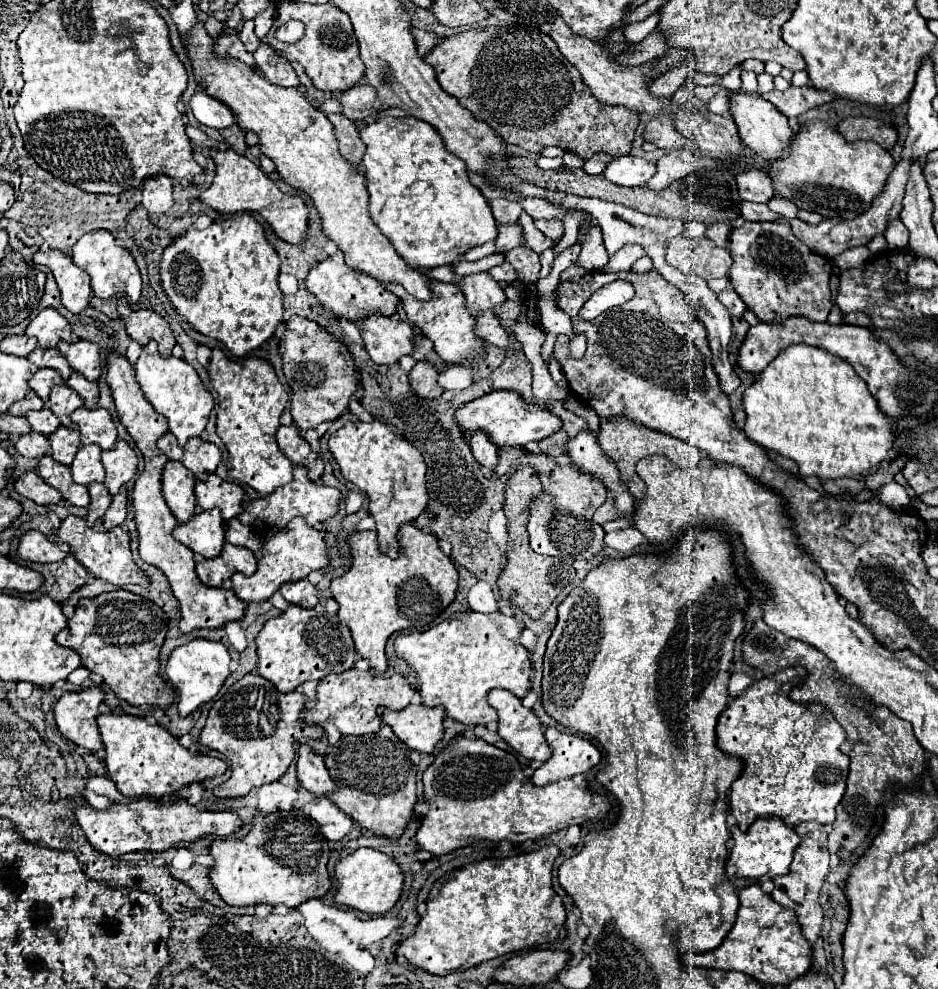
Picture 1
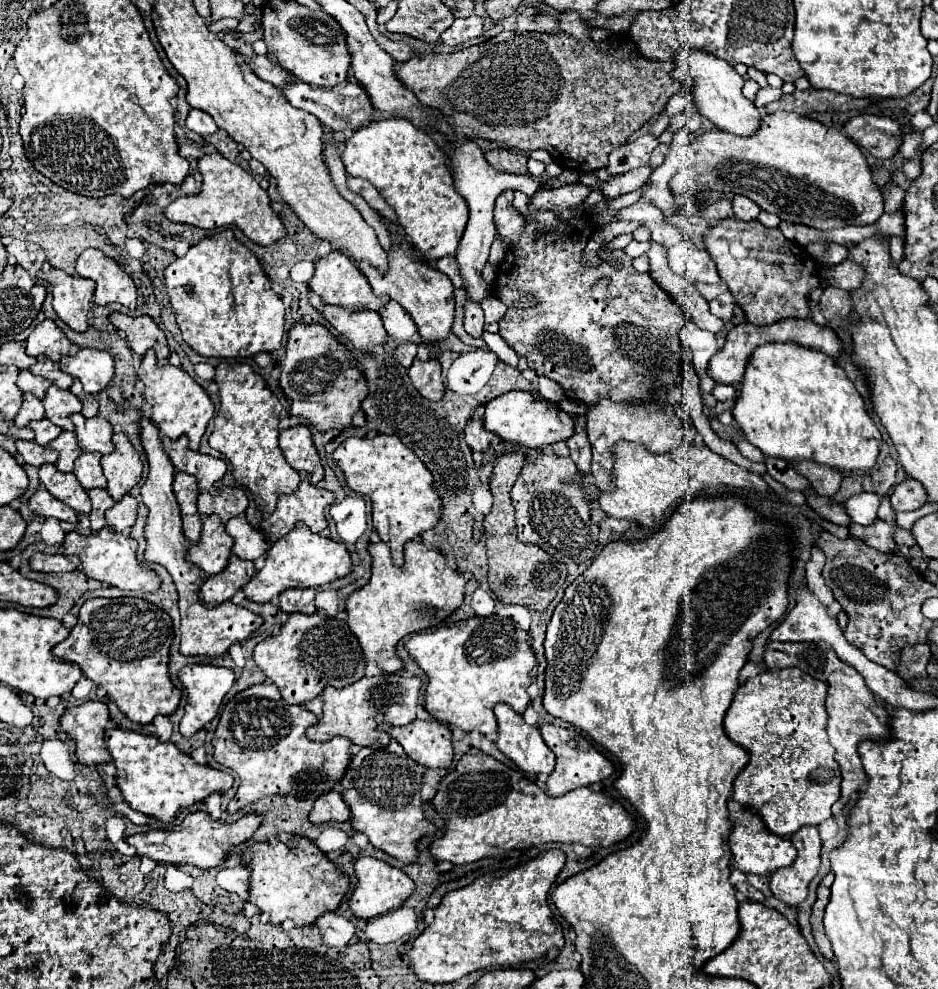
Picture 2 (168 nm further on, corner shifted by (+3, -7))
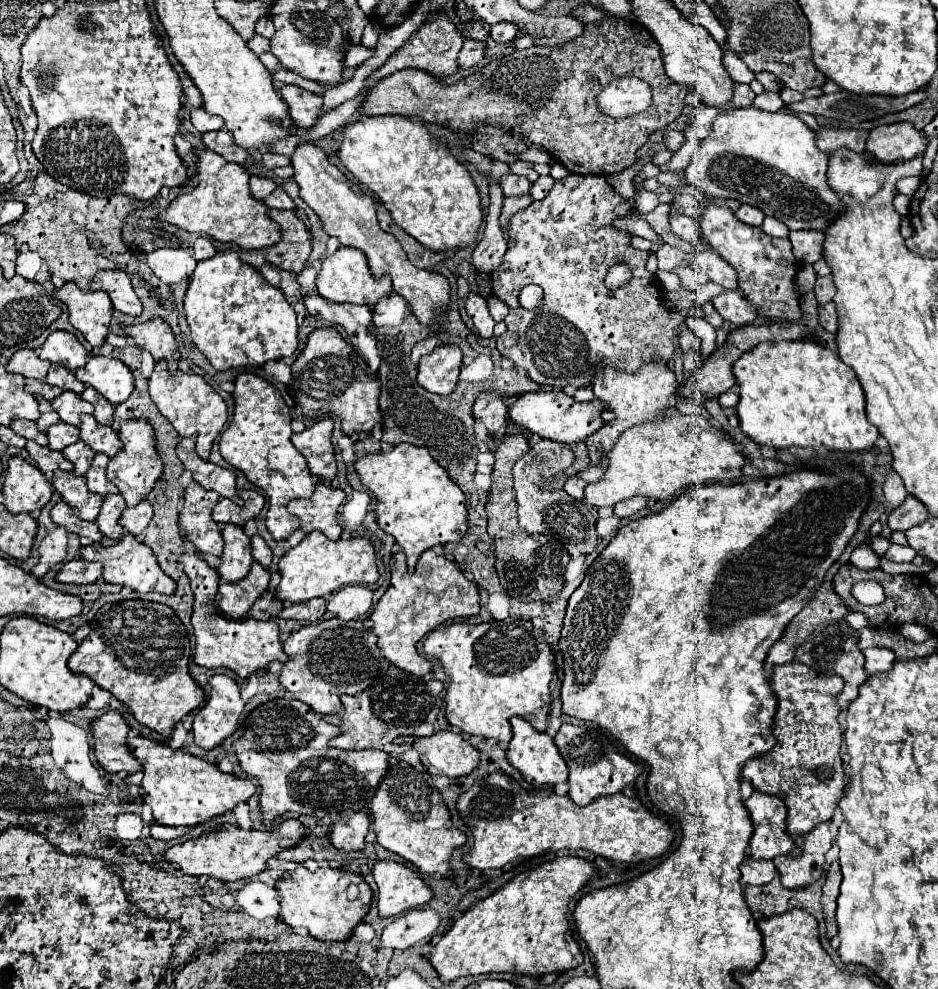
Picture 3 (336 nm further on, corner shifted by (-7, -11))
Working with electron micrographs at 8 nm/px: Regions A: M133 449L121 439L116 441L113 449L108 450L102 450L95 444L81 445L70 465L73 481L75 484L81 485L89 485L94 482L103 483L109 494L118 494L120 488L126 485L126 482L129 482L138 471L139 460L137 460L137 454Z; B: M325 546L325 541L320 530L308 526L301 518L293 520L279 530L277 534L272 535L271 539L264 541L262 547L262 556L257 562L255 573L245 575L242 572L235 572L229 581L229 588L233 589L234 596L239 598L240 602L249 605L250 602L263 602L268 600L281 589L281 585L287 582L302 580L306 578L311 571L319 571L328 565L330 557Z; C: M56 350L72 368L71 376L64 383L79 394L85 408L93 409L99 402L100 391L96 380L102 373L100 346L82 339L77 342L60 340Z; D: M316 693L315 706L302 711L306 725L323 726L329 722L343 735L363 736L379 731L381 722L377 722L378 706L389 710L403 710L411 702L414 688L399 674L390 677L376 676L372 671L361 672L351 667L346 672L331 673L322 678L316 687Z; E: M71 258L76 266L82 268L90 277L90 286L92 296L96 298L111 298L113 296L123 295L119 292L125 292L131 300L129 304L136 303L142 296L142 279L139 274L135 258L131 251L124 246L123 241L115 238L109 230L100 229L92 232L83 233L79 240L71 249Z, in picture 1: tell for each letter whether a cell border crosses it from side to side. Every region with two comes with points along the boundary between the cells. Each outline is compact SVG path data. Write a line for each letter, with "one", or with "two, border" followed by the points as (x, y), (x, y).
A: two, border (102, 450), (100, 452), (100, 460), (105, 471), (103, 482)
B: one
C: two, border (72, 371), (78, 371), (88, 379), (95, 381)
D: one
E: one

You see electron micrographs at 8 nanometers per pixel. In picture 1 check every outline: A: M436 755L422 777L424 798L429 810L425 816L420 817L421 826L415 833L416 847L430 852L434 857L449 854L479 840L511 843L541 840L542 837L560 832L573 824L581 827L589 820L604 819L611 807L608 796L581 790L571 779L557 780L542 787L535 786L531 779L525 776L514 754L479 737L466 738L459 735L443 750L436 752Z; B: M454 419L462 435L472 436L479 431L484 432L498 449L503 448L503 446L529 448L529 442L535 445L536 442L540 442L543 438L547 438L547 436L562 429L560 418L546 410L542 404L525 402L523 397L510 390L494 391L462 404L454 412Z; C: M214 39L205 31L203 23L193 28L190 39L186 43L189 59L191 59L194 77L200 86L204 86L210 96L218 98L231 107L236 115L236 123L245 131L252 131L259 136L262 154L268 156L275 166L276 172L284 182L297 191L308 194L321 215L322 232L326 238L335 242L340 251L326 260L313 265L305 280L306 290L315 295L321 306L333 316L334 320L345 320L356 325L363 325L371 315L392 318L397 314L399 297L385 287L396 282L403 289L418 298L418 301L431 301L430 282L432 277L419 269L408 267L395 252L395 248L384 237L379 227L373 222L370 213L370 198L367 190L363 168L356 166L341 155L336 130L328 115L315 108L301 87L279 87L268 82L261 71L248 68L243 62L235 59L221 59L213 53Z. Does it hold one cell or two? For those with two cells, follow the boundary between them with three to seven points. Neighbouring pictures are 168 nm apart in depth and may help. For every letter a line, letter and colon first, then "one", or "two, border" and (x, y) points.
A: one
B: one
C: two, border (340, 250), (344, 261), (351, 268), (367, 273), (384, 286)

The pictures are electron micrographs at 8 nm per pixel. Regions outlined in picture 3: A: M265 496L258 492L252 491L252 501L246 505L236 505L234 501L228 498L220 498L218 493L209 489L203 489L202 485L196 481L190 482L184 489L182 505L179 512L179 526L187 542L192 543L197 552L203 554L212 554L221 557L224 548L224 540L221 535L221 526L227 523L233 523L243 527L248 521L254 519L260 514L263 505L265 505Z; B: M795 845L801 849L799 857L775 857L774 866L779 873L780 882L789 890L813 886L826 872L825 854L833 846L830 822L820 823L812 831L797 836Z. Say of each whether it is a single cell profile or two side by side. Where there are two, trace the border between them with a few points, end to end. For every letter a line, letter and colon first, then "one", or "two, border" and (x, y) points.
A: two, border (221, 498), (213, 506), (211, 513), (211, 517), (221, 525)
B: one

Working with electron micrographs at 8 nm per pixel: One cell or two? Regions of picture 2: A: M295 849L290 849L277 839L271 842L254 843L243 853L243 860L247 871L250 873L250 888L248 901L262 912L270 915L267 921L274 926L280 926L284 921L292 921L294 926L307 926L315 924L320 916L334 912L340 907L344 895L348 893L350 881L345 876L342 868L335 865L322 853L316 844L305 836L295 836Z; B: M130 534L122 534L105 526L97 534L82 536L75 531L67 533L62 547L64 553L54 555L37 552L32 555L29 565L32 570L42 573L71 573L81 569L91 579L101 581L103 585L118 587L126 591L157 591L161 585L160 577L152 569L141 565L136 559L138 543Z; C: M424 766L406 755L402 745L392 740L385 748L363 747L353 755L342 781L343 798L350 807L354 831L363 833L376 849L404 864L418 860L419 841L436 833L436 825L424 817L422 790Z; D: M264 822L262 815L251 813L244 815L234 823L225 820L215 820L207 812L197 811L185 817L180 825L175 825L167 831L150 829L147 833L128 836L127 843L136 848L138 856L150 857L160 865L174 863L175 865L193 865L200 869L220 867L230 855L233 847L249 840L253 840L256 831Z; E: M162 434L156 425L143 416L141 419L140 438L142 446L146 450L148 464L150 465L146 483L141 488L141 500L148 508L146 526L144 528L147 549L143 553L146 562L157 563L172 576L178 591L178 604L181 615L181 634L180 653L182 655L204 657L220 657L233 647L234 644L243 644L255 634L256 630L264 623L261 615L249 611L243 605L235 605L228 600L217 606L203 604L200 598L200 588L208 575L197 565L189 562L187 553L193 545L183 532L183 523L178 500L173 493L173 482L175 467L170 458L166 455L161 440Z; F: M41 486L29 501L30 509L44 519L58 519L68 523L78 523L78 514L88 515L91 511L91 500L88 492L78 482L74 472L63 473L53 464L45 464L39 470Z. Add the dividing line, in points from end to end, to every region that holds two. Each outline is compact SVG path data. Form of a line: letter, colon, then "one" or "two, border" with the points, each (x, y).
A: one
B: two, border (63, 554), (75, 554), (80, 560), (80, 568)
C: one
D: one
E: one
F: two, border (41, 486), (63, 504), (67, 504), (77, 514)

